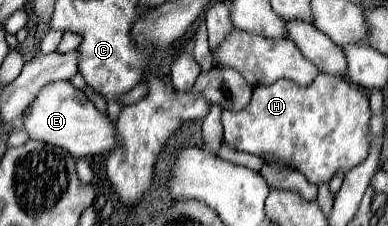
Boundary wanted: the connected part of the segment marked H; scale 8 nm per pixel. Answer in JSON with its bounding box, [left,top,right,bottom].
[222,72,372,186]

